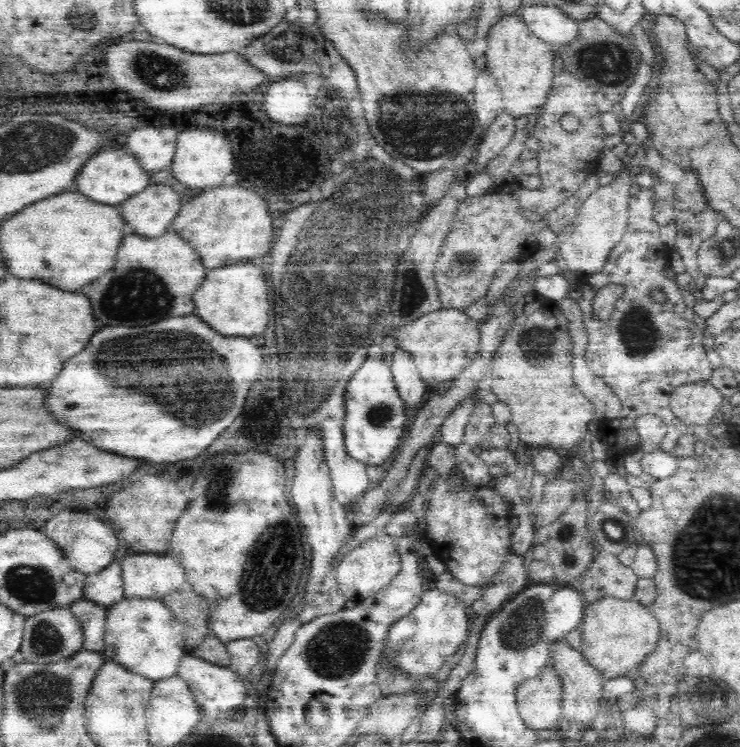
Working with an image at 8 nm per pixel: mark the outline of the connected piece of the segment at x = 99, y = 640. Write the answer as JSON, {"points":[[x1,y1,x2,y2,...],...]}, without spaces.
{"points":[[84,598,74,601,68,607,82,627,83,649,91,652,104,652,106,650,104,636,107,607]]}

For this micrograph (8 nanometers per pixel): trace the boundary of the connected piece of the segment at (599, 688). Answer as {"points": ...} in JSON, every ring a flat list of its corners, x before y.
{"points":[[567,640,553,641,549,649,552,668,562,678,562,718,558,726,576,723,583,730,591,728,603,703,604,678,584,658,581,652,574,650]]}

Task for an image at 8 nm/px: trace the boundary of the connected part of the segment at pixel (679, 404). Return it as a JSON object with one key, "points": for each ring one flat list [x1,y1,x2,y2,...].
{"points":[[710,381,680,385,669,396,672,412,688,426,710,425,719,418,723,394]]}

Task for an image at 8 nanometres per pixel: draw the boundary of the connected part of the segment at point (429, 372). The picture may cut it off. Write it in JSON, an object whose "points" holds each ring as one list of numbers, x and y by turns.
{"points":[[444,308,413,320,391,331,398,349,407,352,417,366,422,380,436,386,444,380,454,380,472,362,479,349,479,321,468,317,463,310]]}

